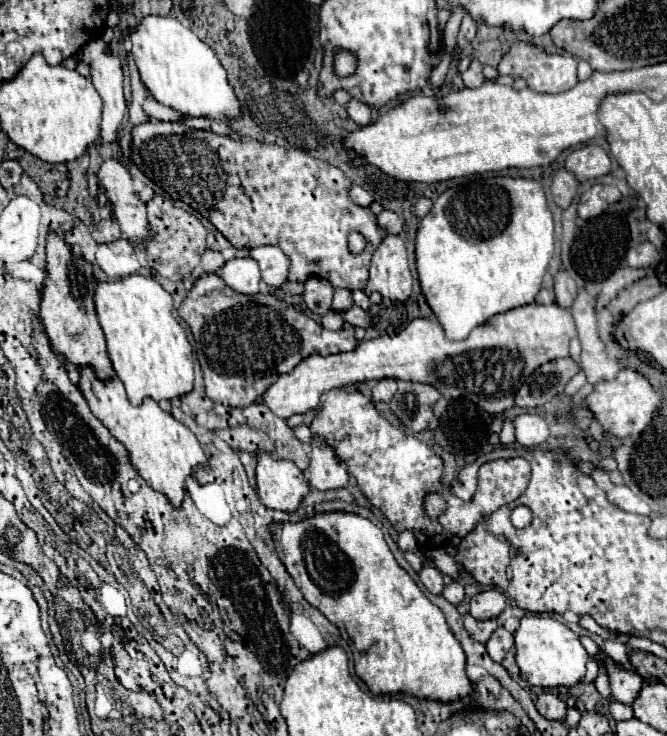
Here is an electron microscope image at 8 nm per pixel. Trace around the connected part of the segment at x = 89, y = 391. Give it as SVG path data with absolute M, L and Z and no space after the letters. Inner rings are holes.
M91 366L79 368L79 390L85 396L91 412L109 428L109 432L127 446L133 466L139 470L143 480L163 492L171 504L181 504L185 494L185 478L193 474L195 466L205 464L205 452L195 438L195 434L175 420L169 412L163 412L161 406L147 398L141 406L133 406L127 400L123 382L115 378L99 380Z

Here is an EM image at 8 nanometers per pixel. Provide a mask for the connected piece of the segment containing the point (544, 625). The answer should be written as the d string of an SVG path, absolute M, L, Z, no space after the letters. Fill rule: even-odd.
M531 614L521 618L521 626L515 632L515 650L521 678L531 686L573 686L585 676L585 664L589 656L579 636L547 614Z

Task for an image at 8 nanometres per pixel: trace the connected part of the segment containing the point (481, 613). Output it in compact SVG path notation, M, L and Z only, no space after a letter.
M485 590L471 598L471 616L475 620L497 618L507 606L507 598L499 590Z

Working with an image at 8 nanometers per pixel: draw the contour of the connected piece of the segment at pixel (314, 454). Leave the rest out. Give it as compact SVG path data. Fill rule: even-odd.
M309 426L295 428L295 436L309 446L309 458L311 458L311 486L317 490L327 488L343 488L347 486L347 466L343 460L339 460L333 446L329 446L323 436L317 436L311 432Z

